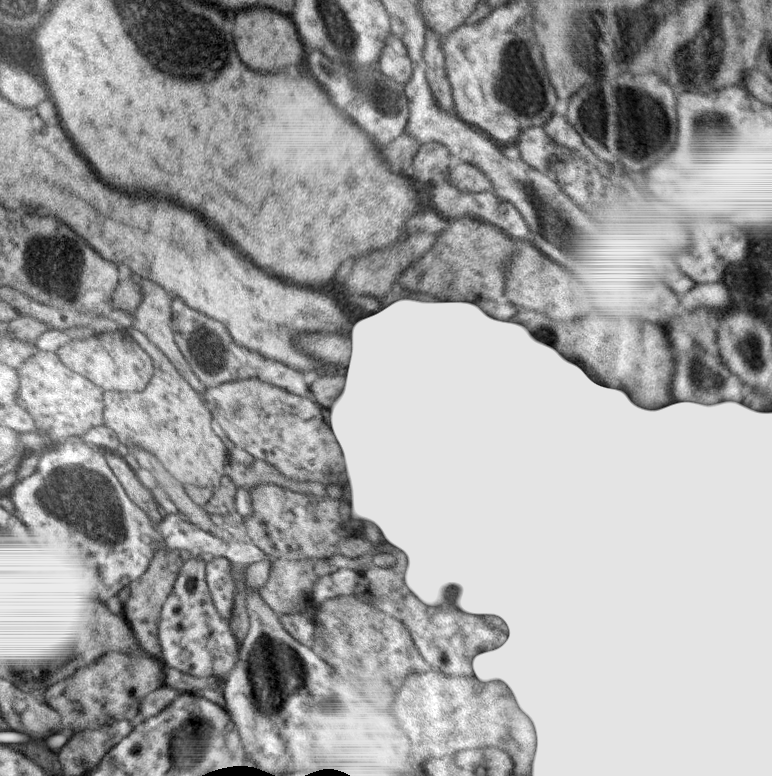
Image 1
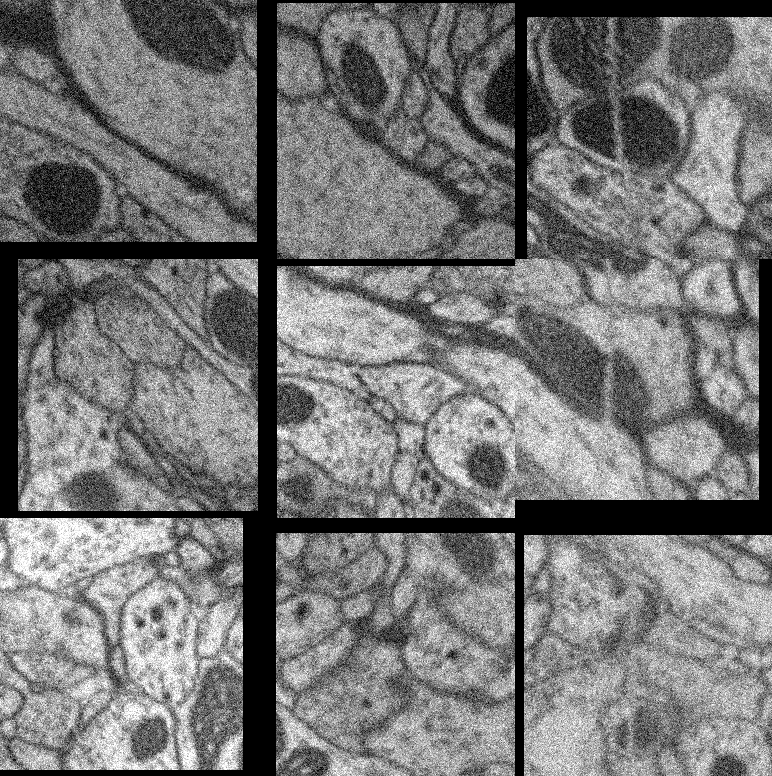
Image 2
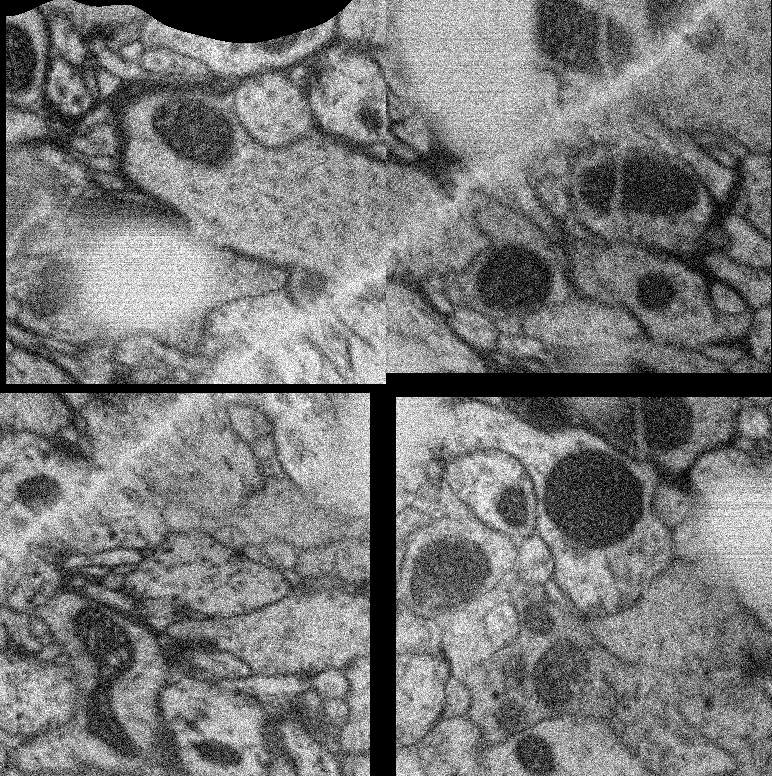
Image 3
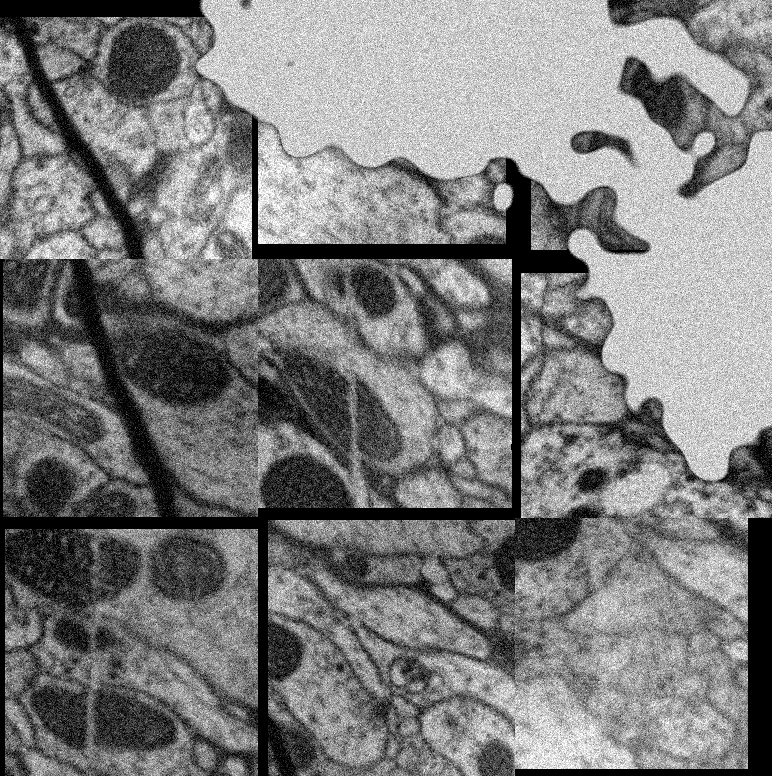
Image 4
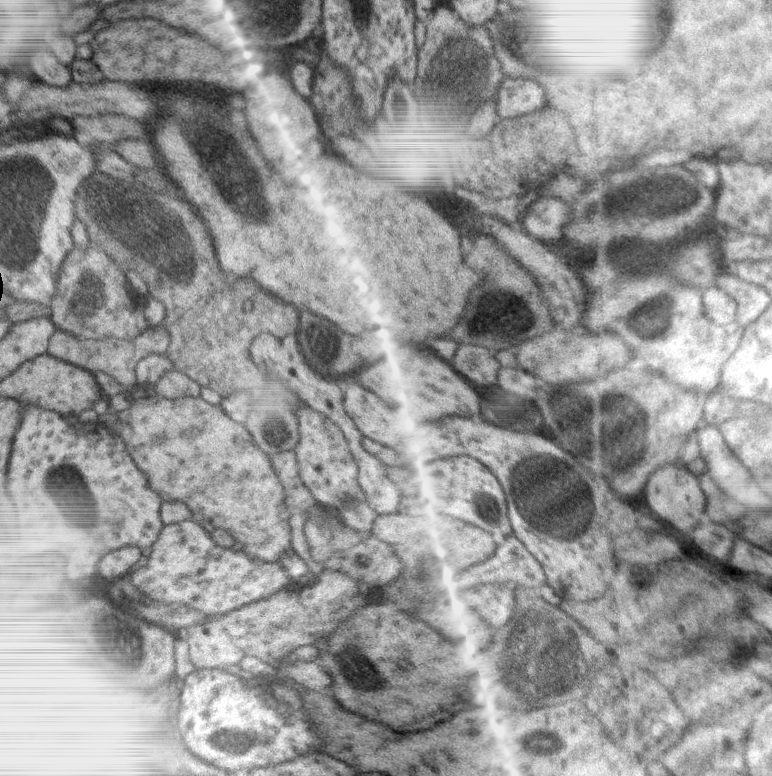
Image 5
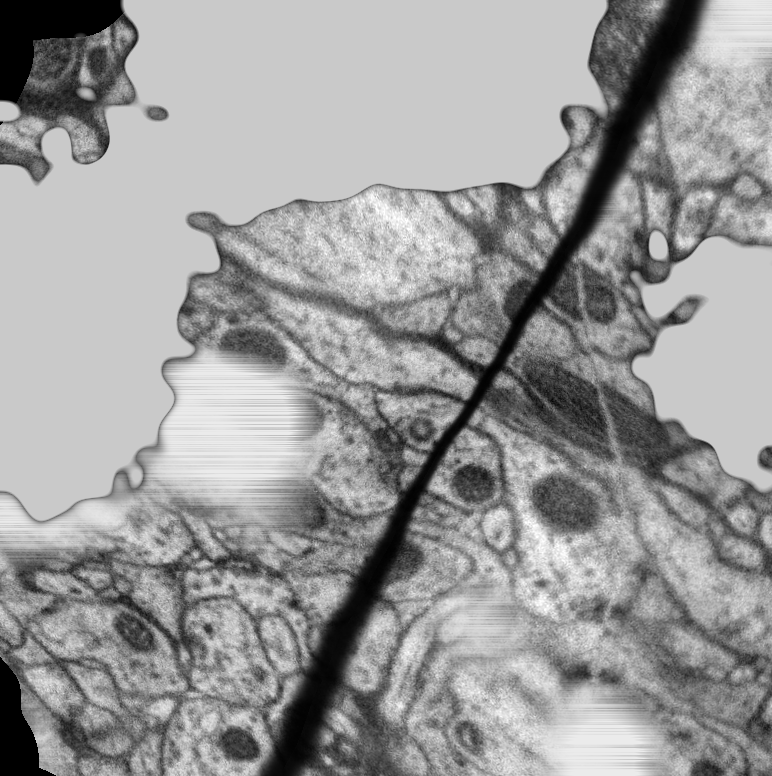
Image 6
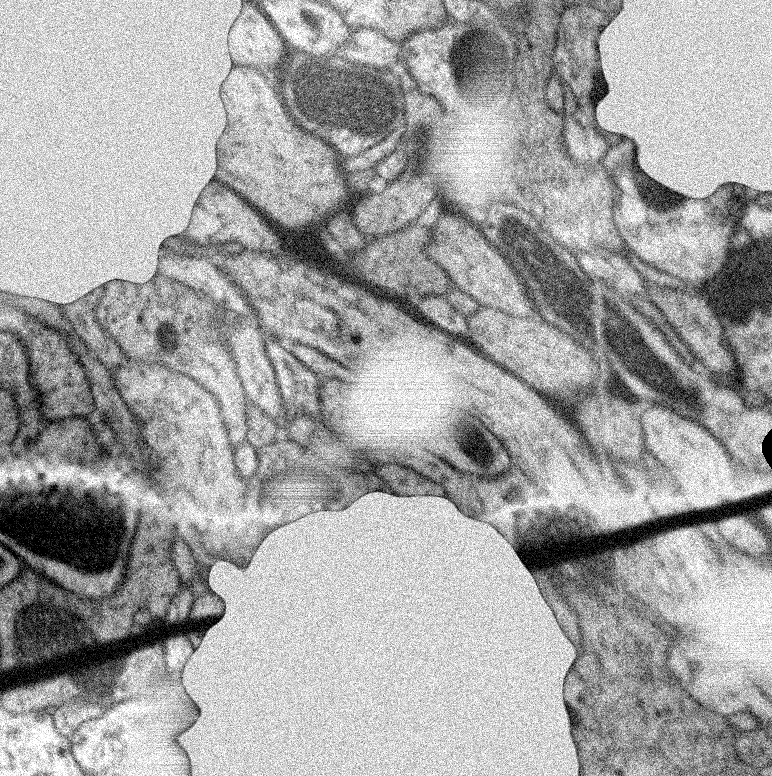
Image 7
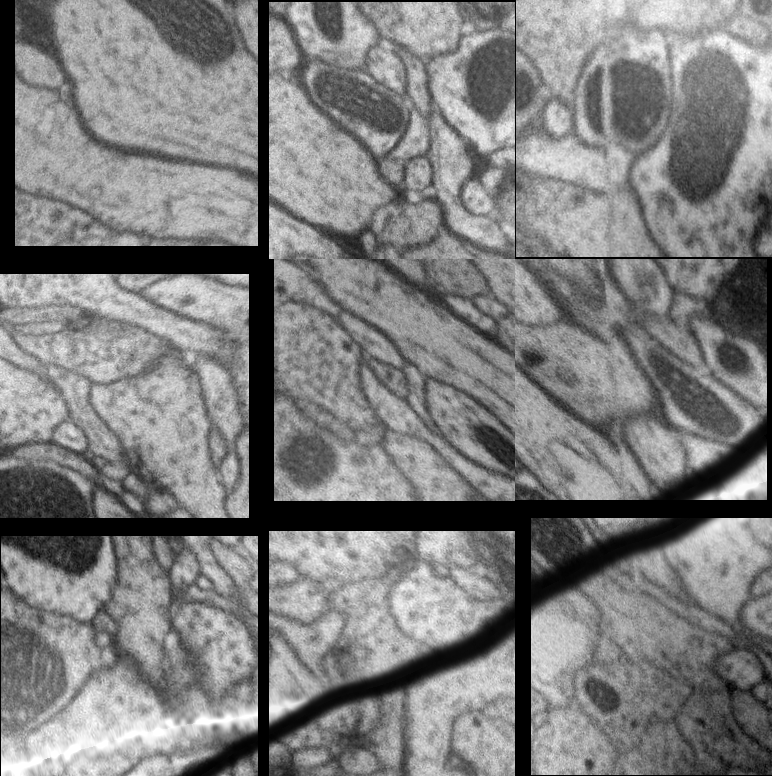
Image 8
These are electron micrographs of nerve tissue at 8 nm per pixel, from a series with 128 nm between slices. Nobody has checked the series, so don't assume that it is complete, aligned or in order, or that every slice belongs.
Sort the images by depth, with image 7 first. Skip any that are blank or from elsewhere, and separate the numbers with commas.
7, 8, 1, 2, 6, 4, 3, 5

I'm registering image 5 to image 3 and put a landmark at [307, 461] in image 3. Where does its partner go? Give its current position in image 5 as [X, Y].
[316, 470]

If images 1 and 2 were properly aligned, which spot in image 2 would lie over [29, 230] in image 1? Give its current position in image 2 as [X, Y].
[45, 168]

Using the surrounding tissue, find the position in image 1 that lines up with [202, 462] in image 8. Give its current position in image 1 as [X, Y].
[218, 474]

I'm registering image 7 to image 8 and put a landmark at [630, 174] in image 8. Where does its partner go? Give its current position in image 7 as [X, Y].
[606, 172]

